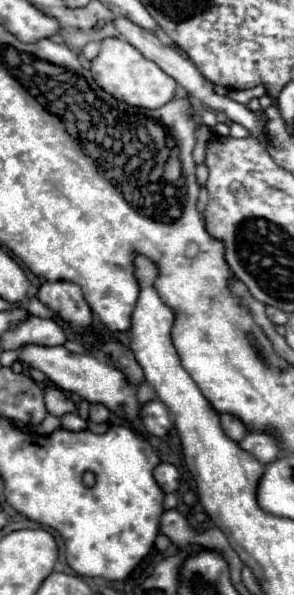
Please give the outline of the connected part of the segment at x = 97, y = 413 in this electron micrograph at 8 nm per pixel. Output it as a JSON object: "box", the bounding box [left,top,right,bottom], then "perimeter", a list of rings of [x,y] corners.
{"box":[89,403,109,423],"perimeter":[[[93,403],[89,407],[89,419],[93,423],[103,423],[103,421],[109,419],[109,409],[105,405],[101,405],[101,403]]]}

